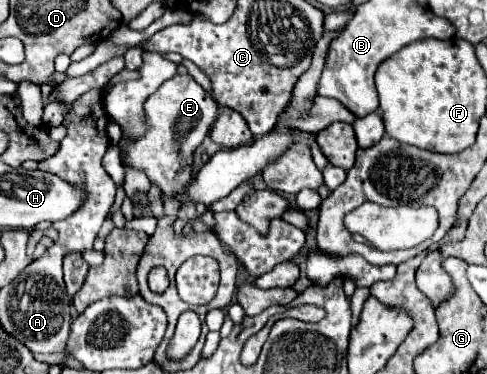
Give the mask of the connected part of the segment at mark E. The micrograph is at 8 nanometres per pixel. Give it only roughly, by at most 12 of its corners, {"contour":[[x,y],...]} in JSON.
{"contour":[[191,77],[145,101],[151,129],[125,147],[161,195],[191,179],[219,105]]}

